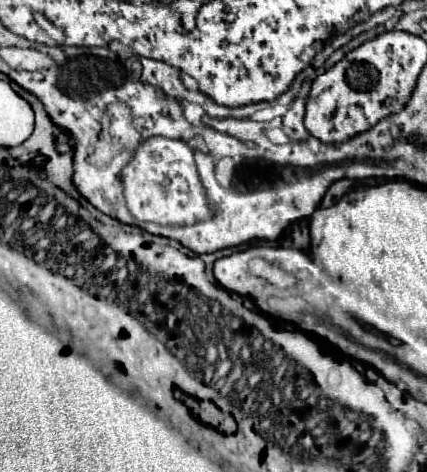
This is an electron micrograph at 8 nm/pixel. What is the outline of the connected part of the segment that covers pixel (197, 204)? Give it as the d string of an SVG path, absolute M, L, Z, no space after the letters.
M162 136L144 140L130 164L124 168L122 180L128 210L138 220L186 226L208 220L214 214L194 164L194 152L182 140L170 140Z

